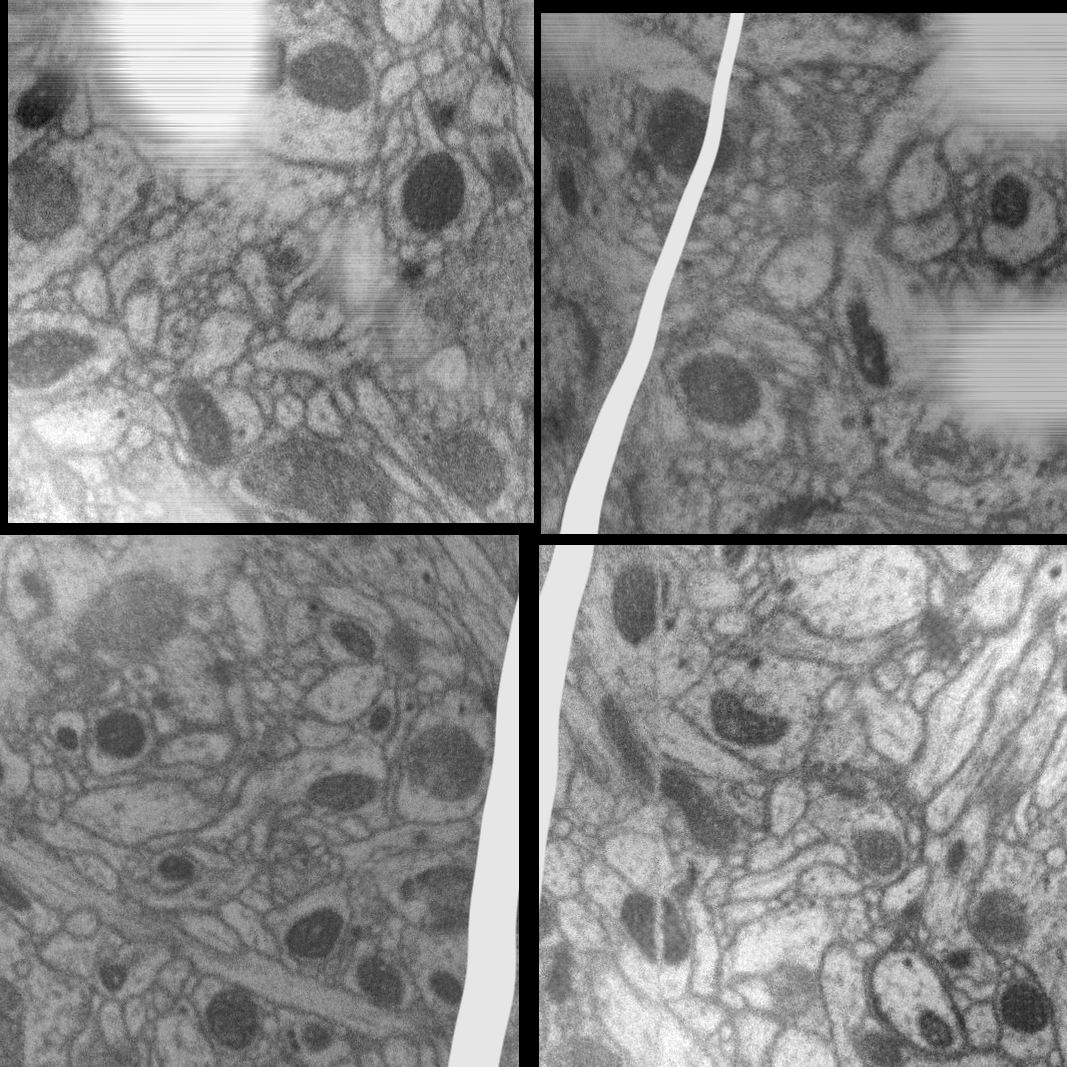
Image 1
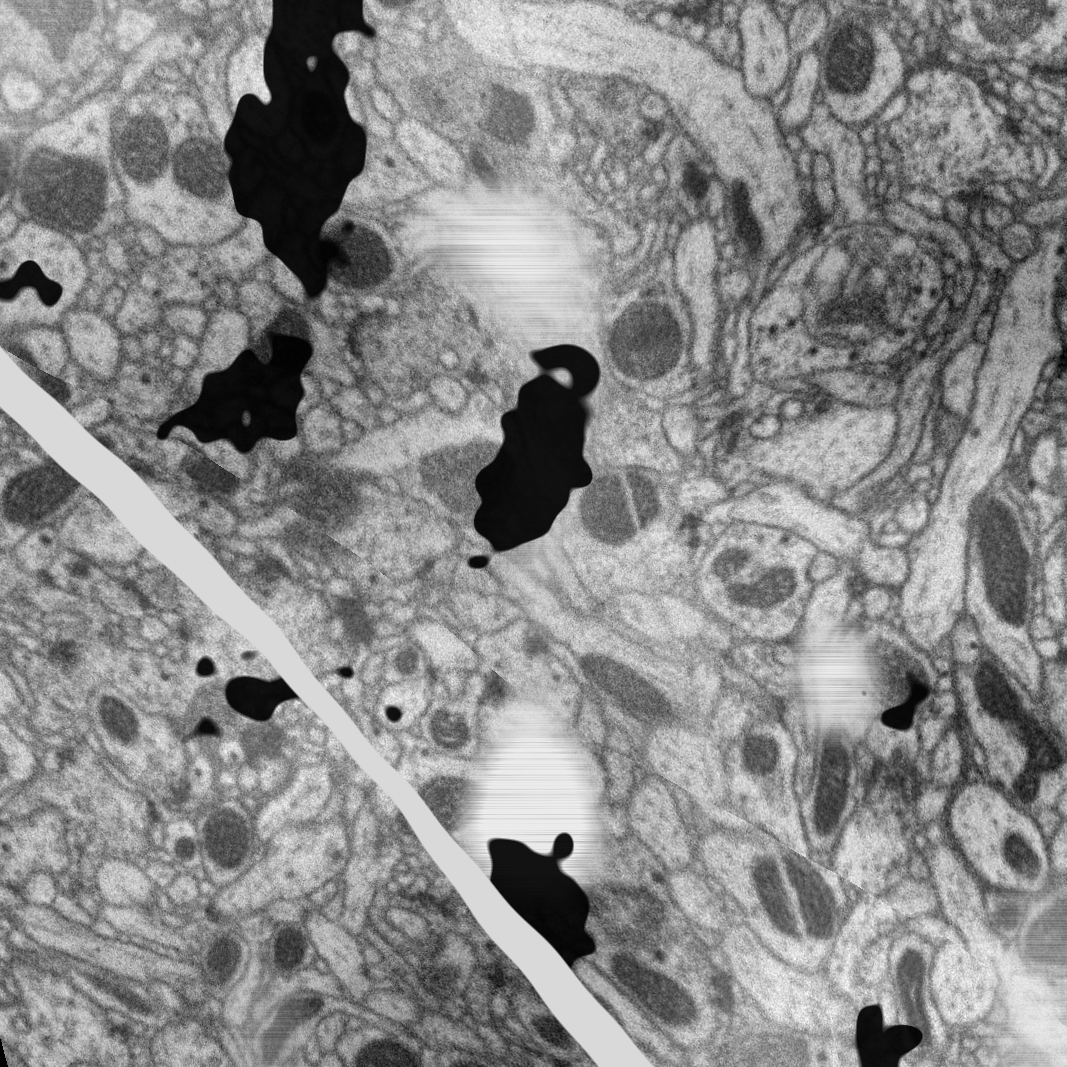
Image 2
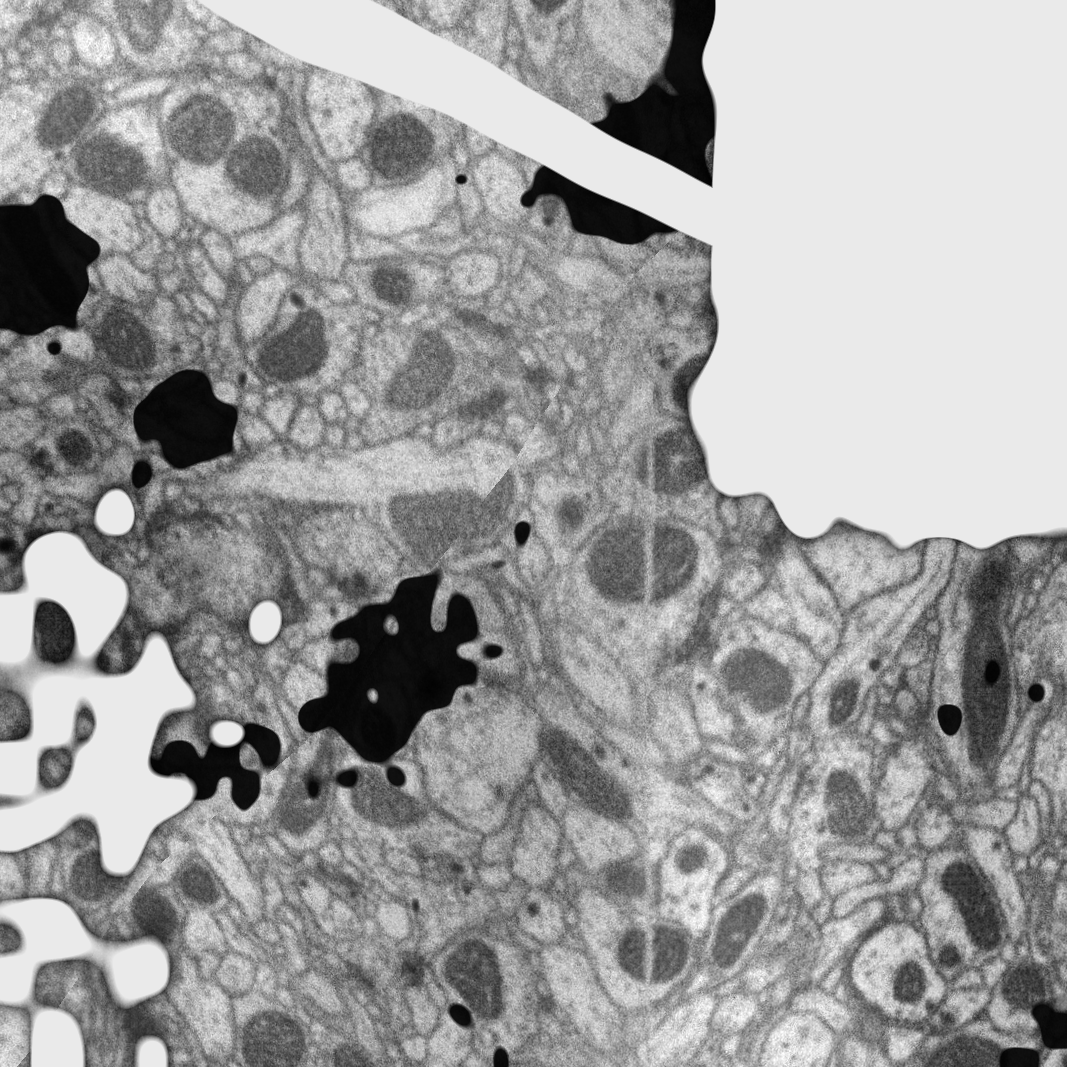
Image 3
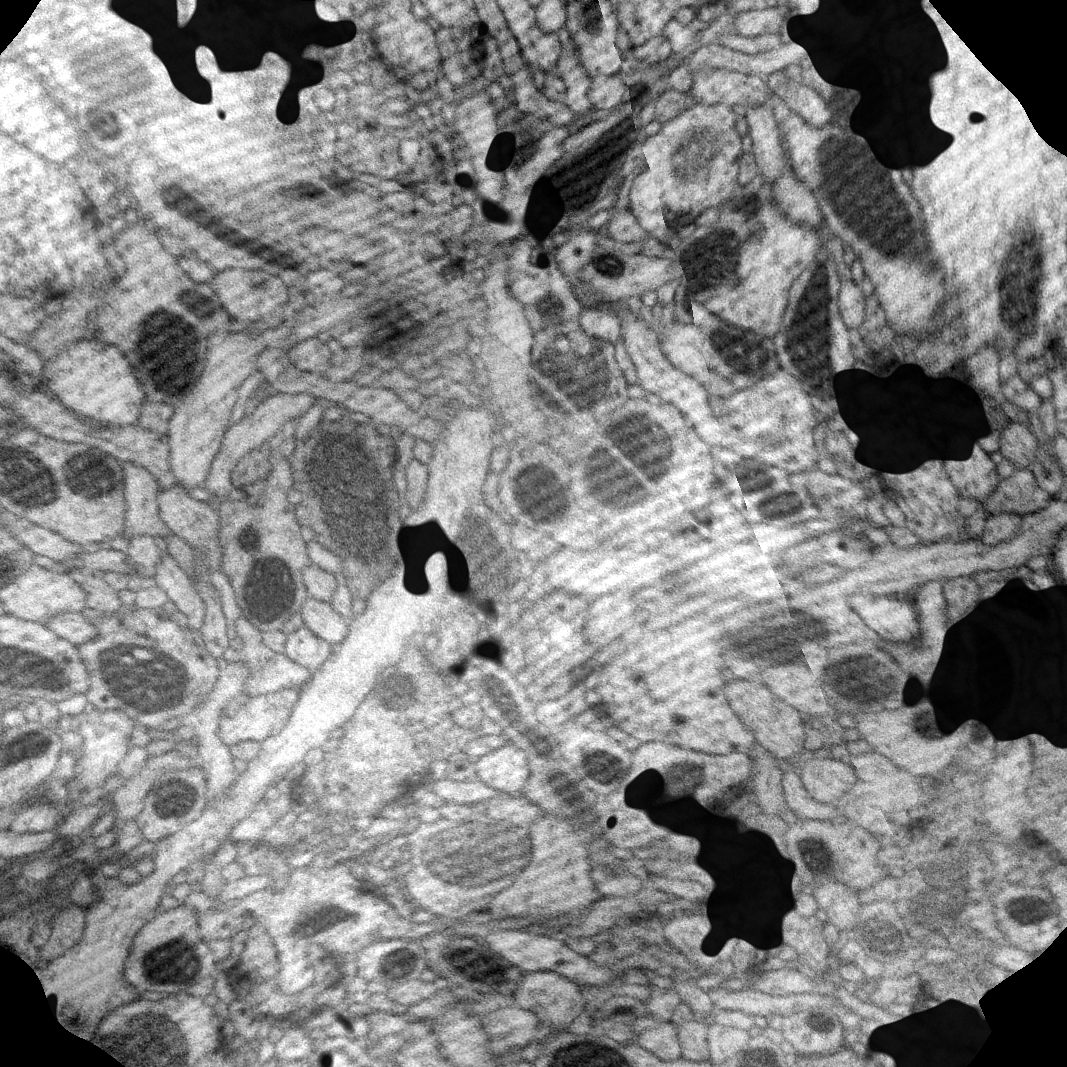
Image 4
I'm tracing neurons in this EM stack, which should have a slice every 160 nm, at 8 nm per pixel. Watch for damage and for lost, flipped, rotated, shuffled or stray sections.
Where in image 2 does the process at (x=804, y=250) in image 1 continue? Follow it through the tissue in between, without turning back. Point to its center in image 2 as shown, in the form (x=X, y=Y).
(x=696, y=252)

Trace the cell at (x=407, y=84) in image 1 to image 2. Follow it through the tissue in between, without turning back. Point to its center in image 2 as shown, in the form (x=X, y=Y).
(x=187, y=275)

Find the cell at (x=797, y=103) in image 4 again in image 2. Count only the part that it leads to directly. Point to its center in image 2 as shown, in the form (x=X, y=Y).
(x=958, y=381)

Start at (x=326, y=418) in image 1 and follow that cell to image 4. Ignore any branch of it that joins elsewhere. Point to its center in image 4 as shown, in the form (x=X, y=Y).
(x=321, y=619)

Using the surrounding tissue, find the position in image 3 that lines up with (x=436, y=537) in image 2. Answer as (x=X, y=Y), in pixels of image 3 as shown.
(x=393, y=573)

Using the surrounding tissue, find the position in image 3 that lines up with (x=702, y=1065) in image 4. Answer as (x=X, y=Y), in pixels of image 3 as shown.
(x=228, y=990)

